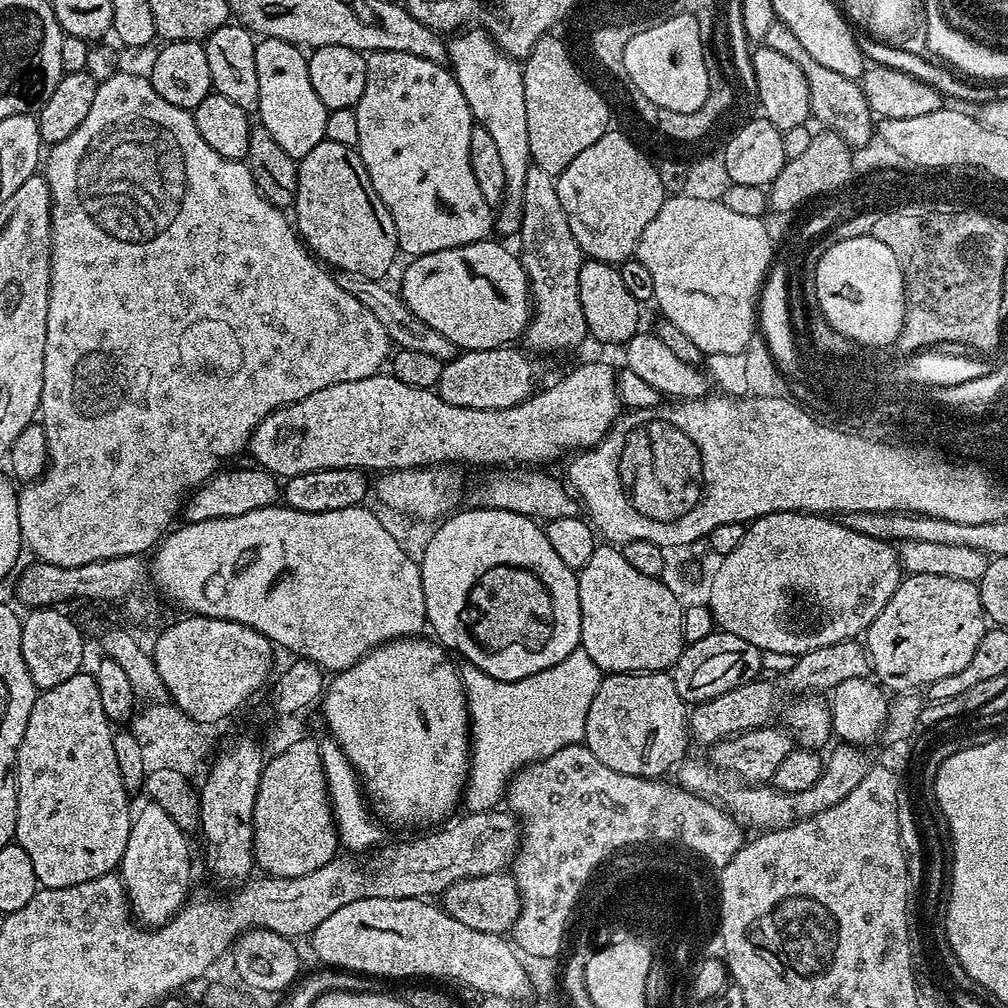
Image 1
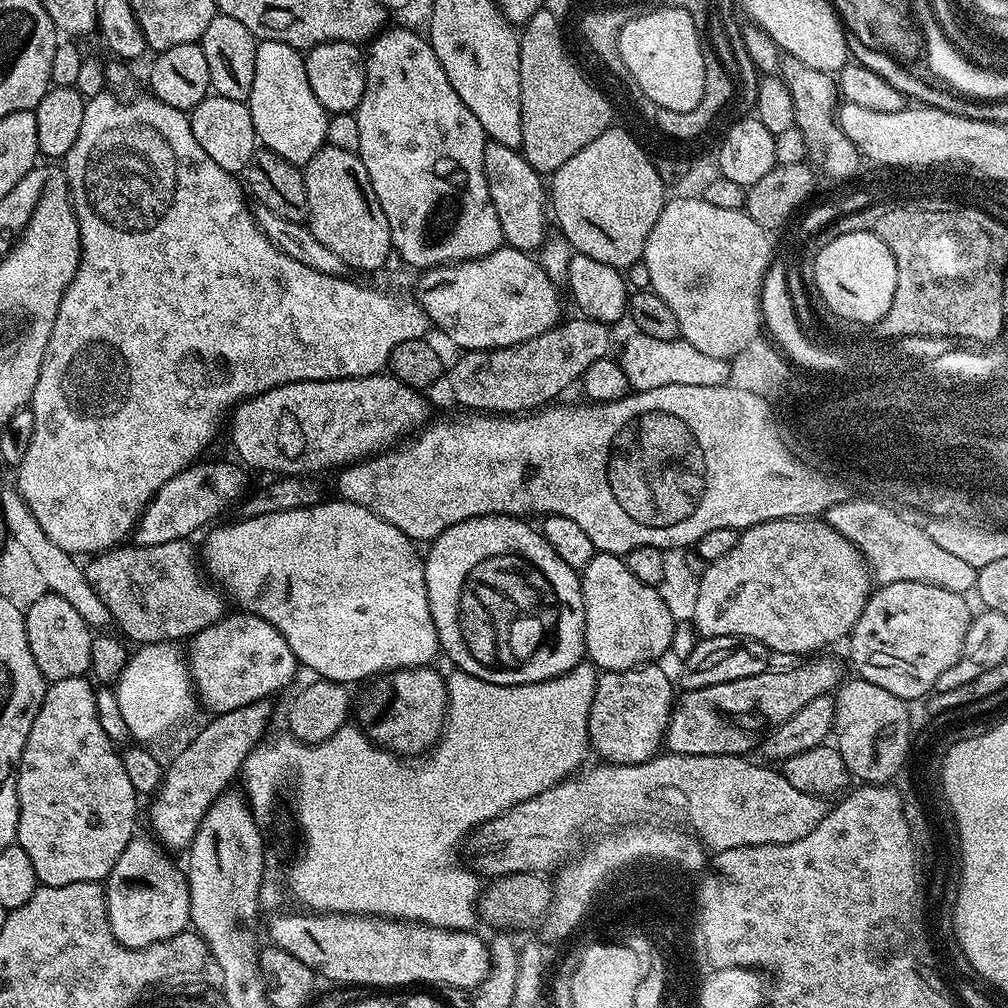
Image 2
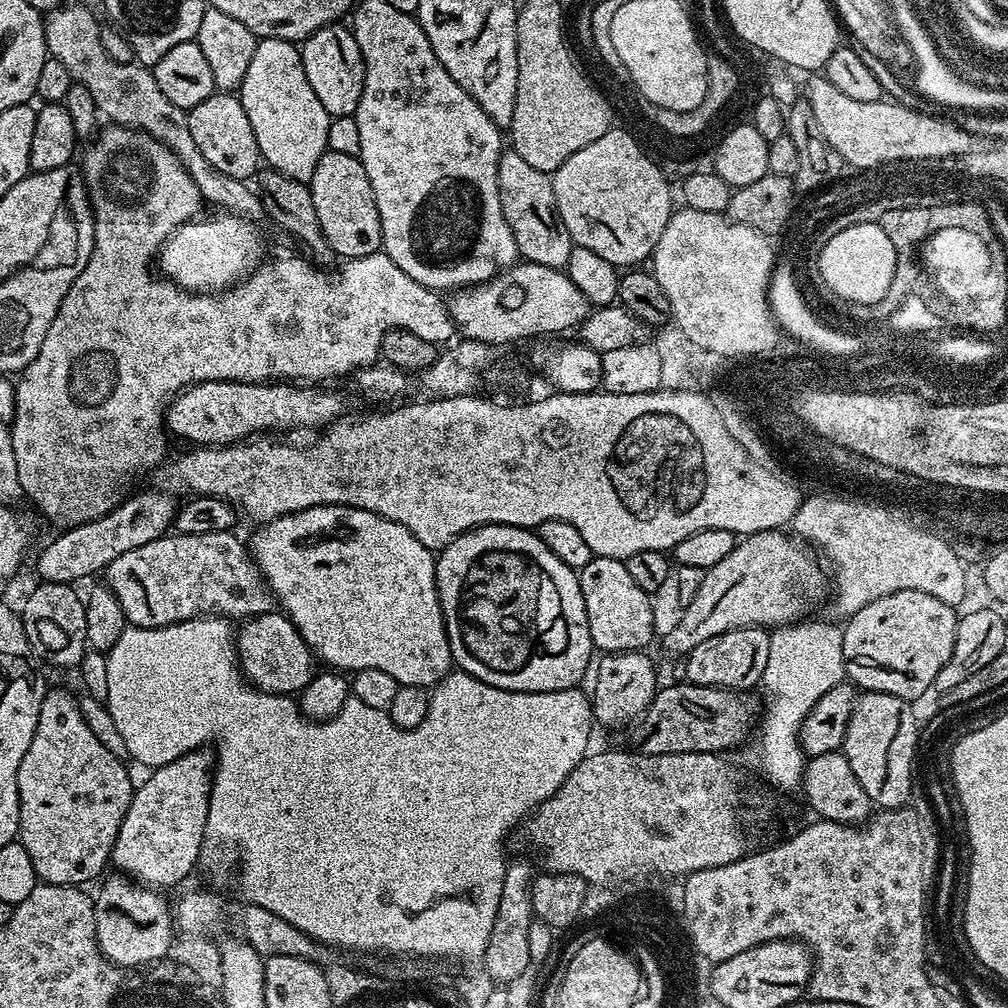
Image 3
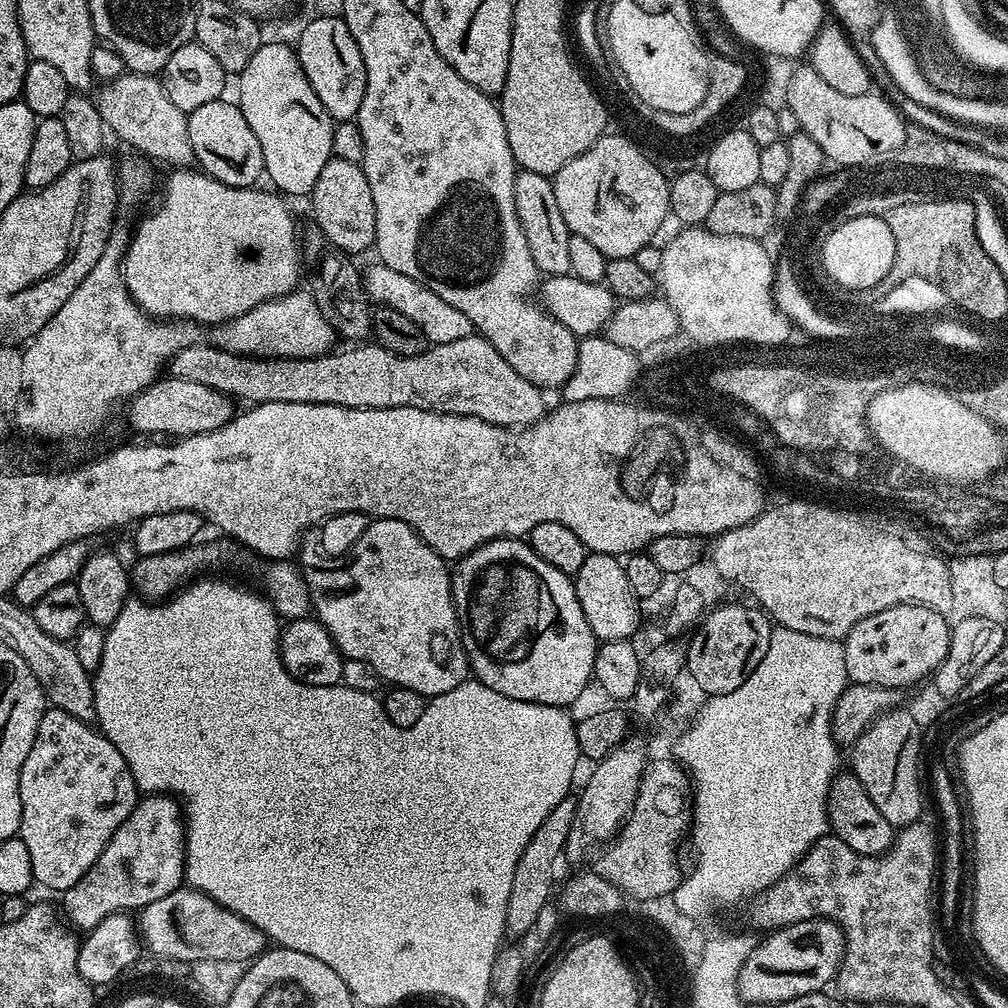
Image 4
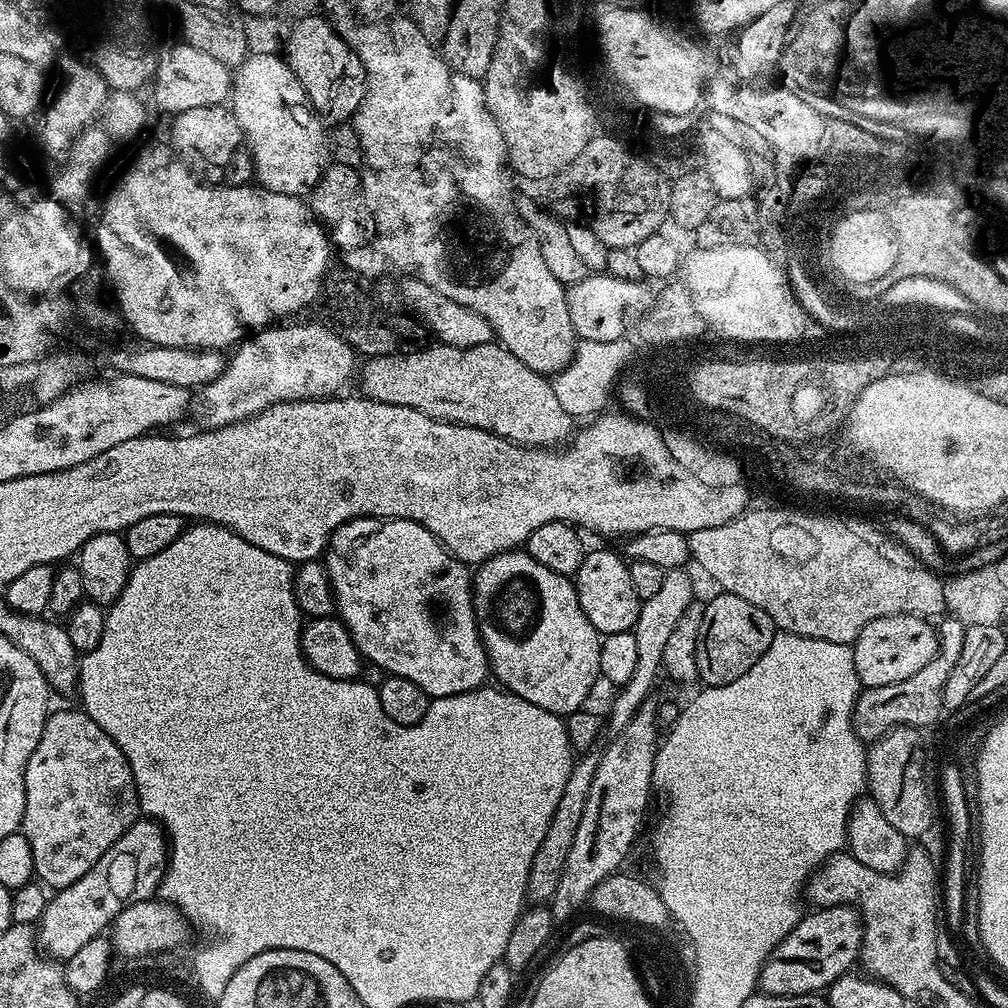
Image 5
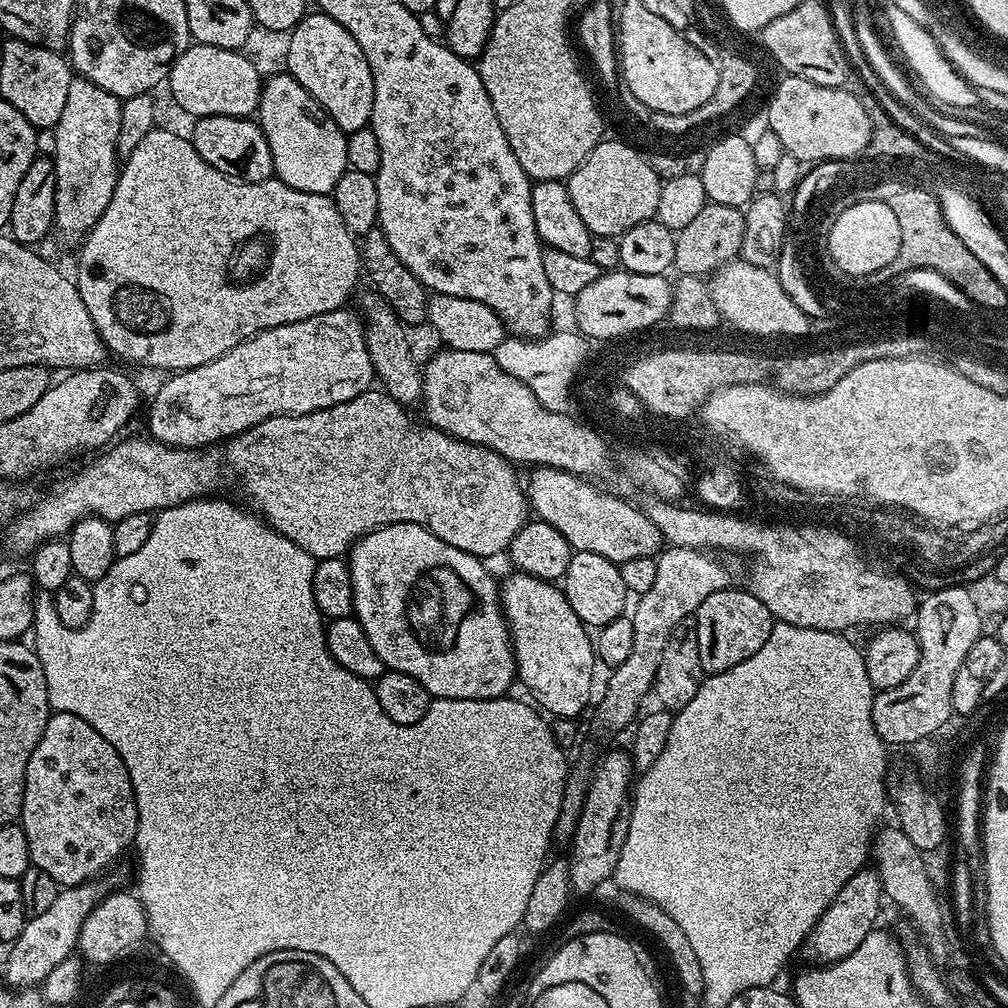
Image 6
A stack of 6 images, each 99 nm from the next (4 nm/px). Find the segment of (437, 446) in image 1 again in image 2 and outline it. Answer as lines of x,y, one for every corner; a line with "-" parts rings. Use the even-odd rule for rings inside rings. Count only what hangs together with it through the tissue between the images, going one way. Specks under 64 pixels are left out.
391,374
356,376
353,380
307,380
283,384
250,400
242,400
231,409
232,448
249,469
257,468
260,472
295,477
297,474
308,474
304,472
318,472
322,468
336,470
395,445
392,443
399,436
407,437
413,429
423,425
429,417
428,404
422,397
415,388
408,388

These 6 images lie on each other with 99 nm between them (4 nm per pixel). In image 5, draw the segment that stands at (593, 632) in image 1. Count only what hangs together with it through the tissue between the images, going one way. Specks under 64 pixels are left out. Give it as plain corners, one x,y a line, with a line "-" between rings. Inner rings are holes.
600,548
597,552
585,551
582,566
578,566
574,577
578,602
586,618
590,618
590,626
594,626
601,637
633,631
640,613
642,602
630,583
629,561
621,556
608,548

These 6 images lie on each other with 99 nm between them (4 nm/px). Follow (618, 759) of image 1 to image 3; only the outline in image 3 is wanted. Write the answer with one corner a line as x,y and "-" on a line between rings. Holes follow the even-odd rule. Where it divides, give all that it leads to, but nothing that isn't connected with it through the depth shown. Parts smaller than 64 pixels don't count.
644,650
635,652
613,652
599,657
594,672
597,672
596,685
590,688
592,714
595,723
605,724
608,728
620,728
631,720
639,721
653,704
658,691
656,668
652,665
649,653

